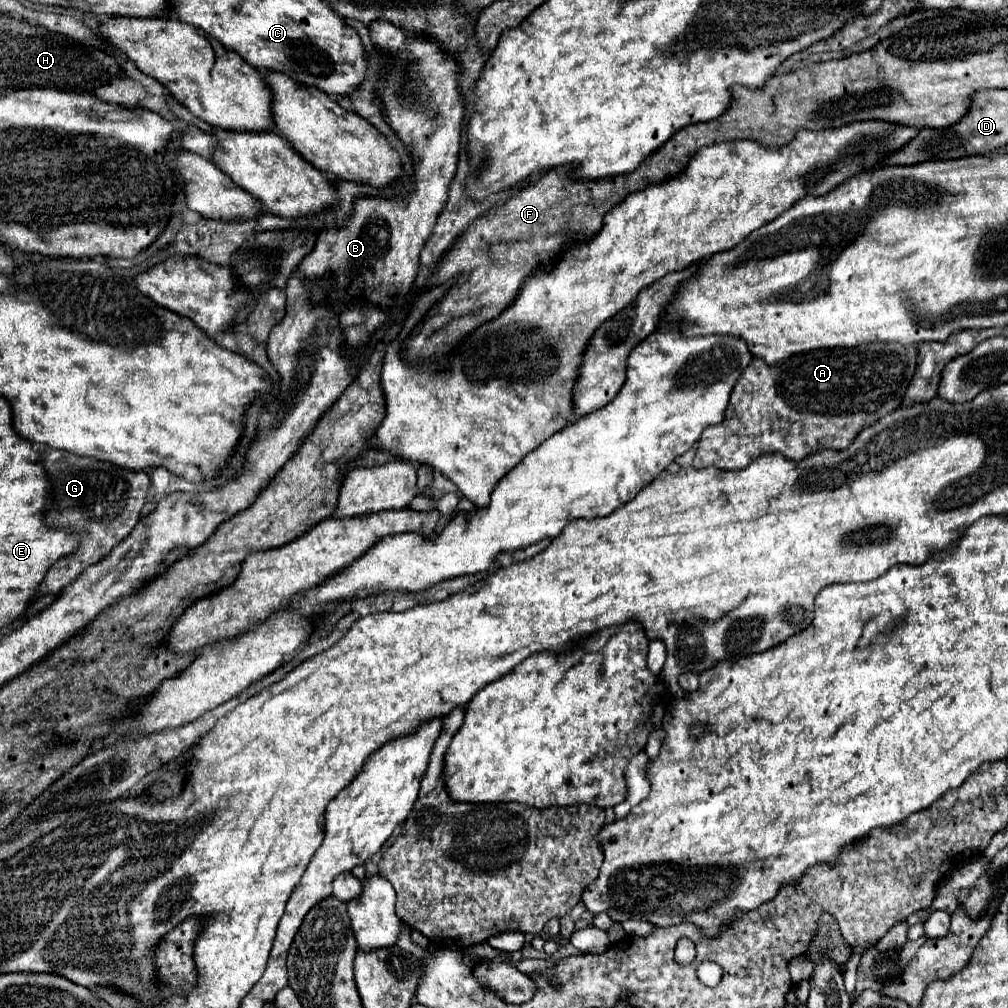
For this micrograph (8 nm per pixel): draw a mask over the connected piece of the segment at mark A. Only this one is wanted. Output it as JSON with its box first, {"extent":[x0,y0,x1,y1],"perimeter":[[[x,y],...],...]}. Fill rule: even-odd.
{"extent":[694,343,916,469],"perimeter":[[[870,343],[852,349],[834,347],[810,351],[776,367],[766,365],[762,359],[752,359],[732,389],[724,421],[704,429],[694,457],[694,467],[744,469],[768,453],[780,453],[790,461],[802,461],[806,455],[822,449],[840,451],[850,447],[864,427],[872,427],[884,415],[898,409],[902,395],[914,377],[916,355],[916,345],[904,347],[900,343]]]}

